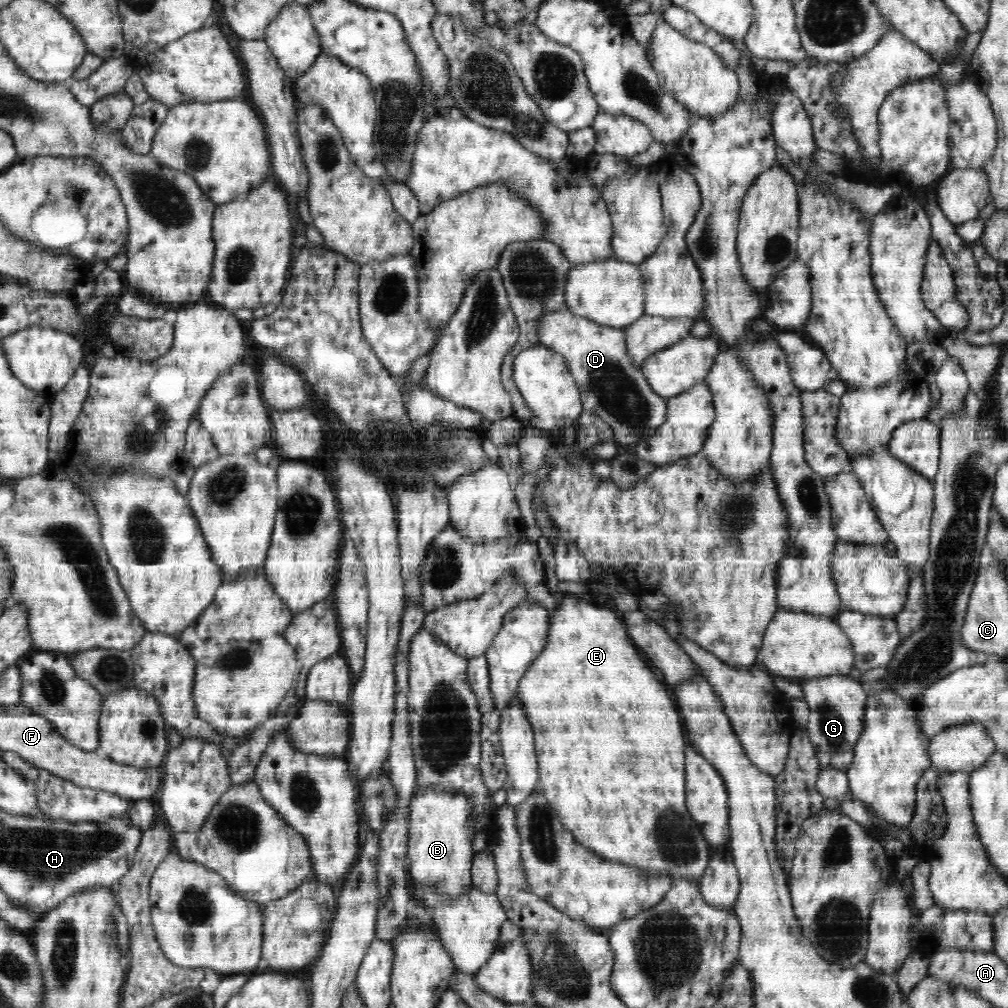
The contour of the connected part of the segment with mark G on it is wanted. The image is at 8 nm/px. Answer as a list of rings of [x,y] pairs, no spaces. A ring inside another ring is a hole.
[[[828,675],[804,679],[799,682],[803,698],[809,706],[809,719],[806,731],[820,761],[820,770],[836,767],[840,771],[850,768],[854,758],[854,747],[861,737],[863,716],[867,695],[862,685],[850,675]]]

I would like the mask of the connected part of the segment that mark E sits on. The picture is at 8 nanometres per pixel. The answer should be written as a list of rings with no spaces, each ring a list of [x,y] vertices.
[[[558,595],[558,606],[550,616],[546,647],[524,672],[516,692],[528,715],[528,723],[532,725],[532,731],[534,731],[535,751],[538,752],[540,789],[546,795],[548,804],[554,809],[564,828],[573,834],[578,844],[590,849],[594,855],[622,865],[642,868],[642,871],[654,873],[656,877],[668,875],[674,882],[680,879],[698,881],[710,863],[709,850],[712,846],[702,835],[700,825],[694,822],[690,814],[686,814],[686,770],[684,770],[684,750],[686,748],[684,746],[686,746],[687,737],[684,726],[682,726],[683,716],[677,704],[674,704],[668,688],[656,679],[656,674],[650,670],[650,663],[642,658],[638,647],[629,638],[626,626],[618,618],[618,612],[584,602],[574,596]]]

